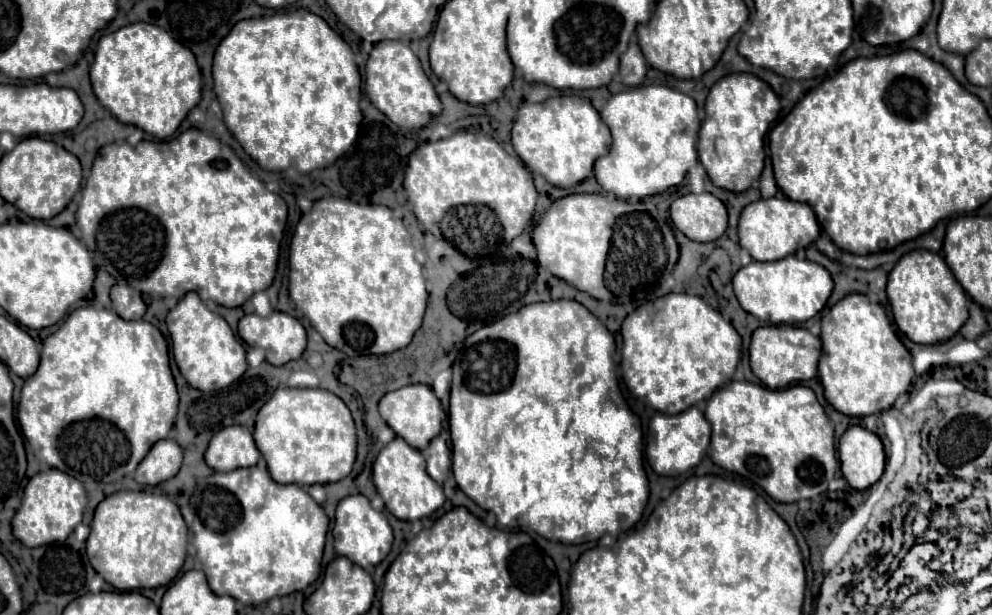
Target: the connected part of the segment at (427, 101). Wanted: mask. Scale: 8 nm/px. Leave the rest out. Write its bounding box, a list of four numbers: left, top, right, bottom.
[366,41,442,129]

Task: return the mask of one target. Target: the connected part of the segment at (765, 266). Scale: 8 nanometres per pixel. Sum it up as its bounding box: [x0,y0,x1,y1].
[732,255,834,325]

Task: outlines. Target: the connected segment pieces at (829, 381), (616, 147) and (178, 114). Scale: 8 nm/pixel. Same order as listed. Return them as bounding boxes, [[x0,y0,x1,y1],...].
[[818,293,914,417],[594,85,700,199],[90,23,202,139]]

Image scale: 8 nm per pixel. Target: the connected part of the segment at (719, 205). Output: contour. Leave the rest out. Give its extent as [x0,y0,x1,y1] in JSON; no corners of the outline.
[670,193,728,241]

